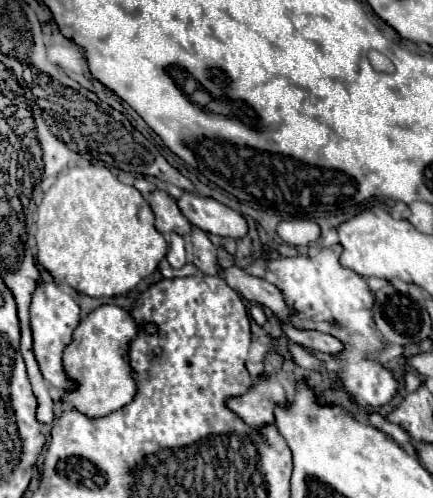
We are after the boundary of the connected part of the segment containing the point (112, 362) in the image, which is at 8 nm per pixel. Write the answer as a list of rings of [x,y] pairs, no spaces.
[[[101,305],[91,311],[77,325],[71,343],[63,351],[63,369],[75,385],[73,391],[63,393],[63,401],[91,419],[101,419],[127,405],[135,395],[135,381],[123,355],[135,335],[137,325],[129,311],[117,305]]]

